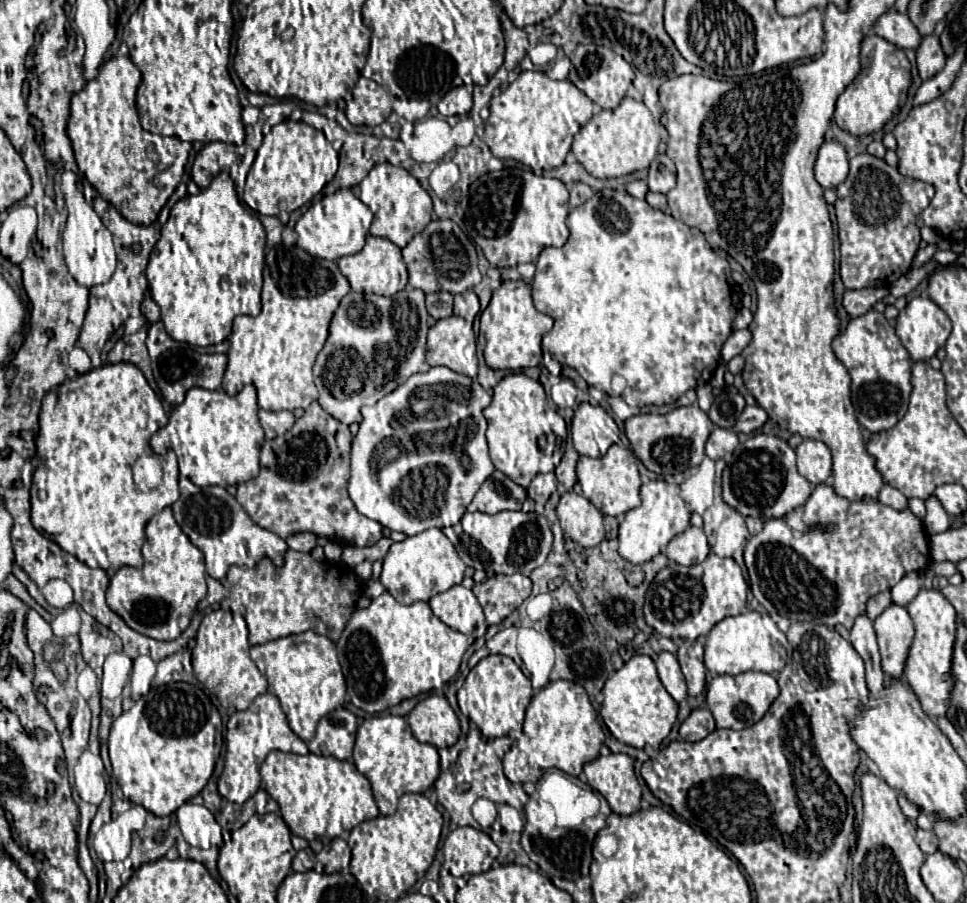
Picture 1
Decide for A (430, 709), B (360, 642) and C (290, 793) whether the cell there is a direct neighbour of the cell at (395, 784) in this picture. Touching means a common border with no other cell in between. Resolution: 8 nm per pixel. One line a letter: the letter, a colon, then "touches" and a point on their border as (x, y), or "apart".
A: touches (416, 738)
B: touches (377, 713)
C: touches (370, 785)

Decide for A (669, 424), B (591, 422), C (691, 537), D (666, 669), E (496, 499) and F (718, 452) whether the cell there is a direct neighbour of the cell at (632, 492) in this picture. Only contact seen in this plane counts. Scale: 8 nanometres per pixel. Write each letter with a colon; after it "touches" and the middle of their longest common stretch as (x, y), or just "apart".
A: touches (634, 454)
B: touches (600, 456)
C: apart
D: apart
E: apart
F: apart

